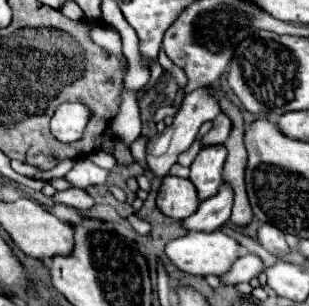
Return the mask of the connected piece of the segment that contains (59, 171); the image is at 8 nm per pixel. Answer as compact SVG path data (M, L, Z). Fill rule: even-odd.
M65 160L61 161L56 167L53 169L42 172L37 172L37 175L33 175L36 180L49 180L55 177L63 178L67 172L69 172L73 166L75 165L75 160Z

